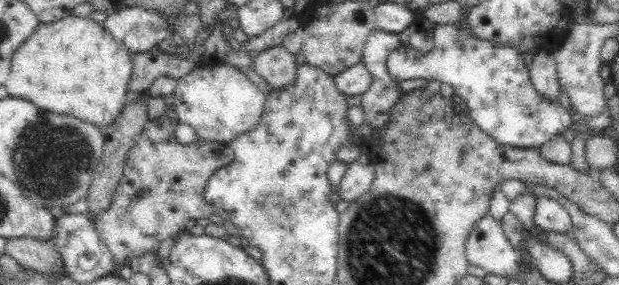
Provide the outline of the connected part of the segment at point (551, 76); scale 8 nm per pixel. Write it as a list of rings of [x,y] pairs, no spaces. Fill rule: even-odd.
[[[545,49],[537,51],[529,69],[535,90],[547,100],[557,100],[560,82],[557,80],[556,59],[553,51]]]

